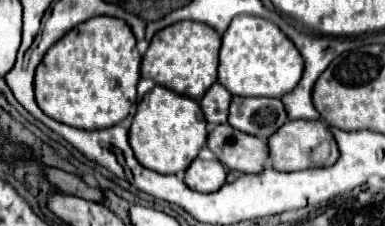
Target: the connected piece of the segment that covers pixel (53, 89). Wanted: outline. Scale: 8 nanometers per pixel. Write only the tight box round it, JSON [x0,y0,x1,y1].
[34,16,142,130]

